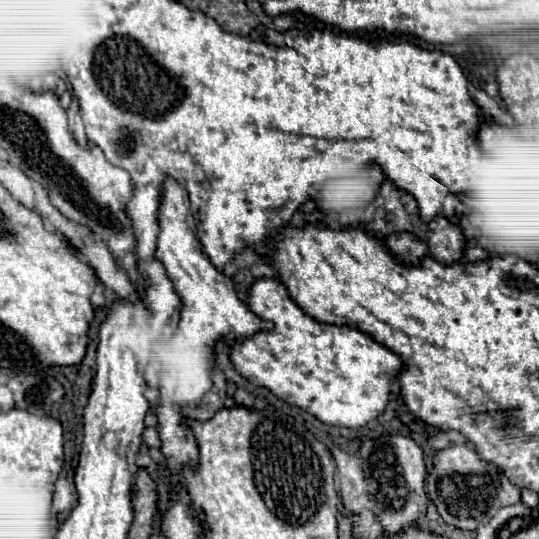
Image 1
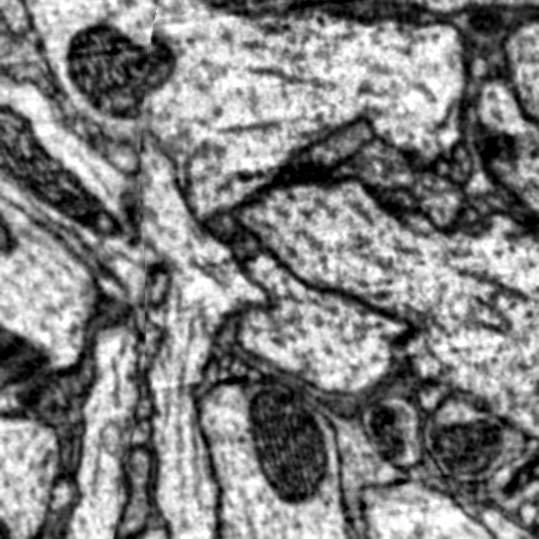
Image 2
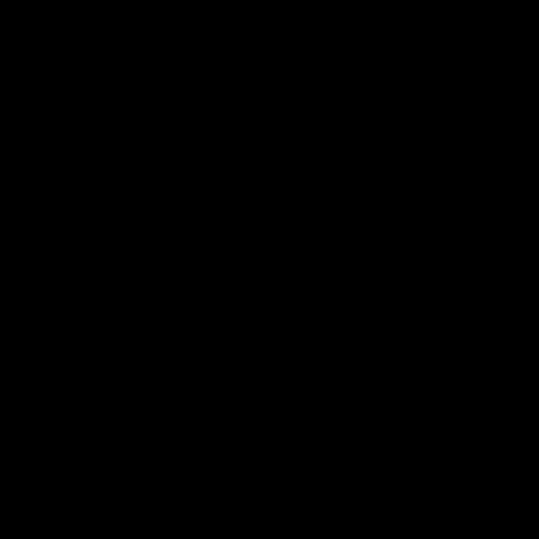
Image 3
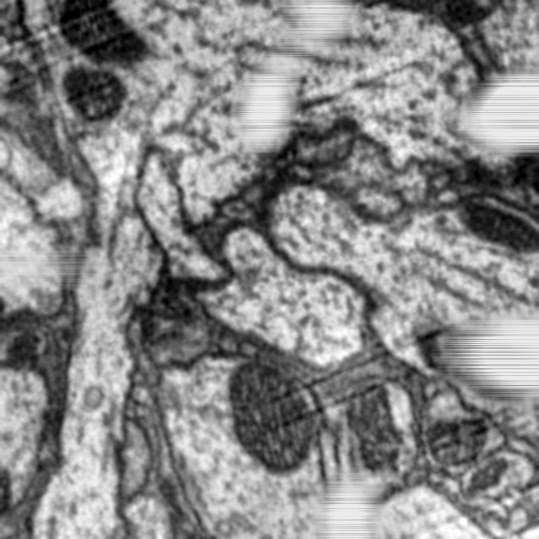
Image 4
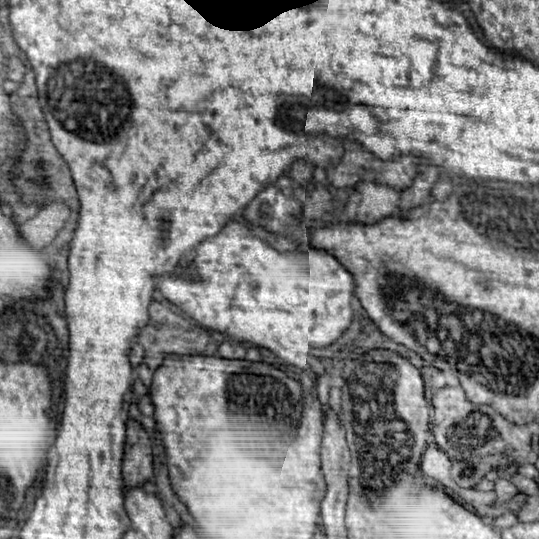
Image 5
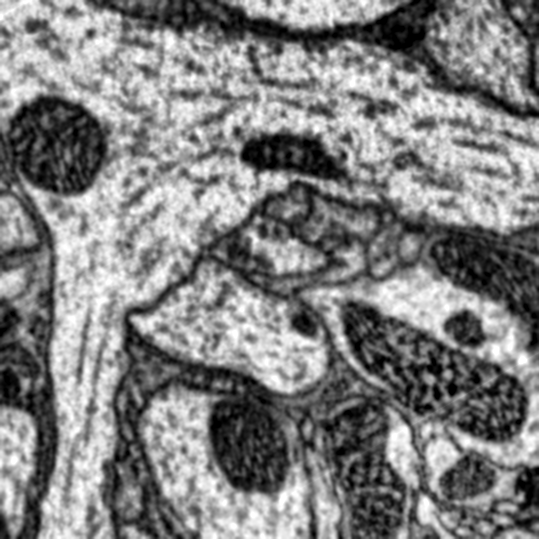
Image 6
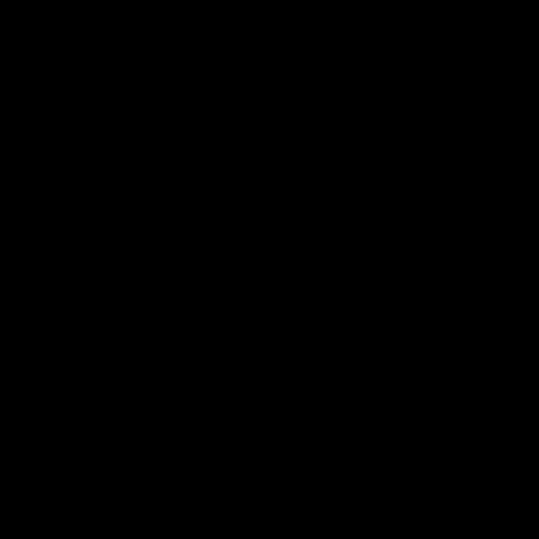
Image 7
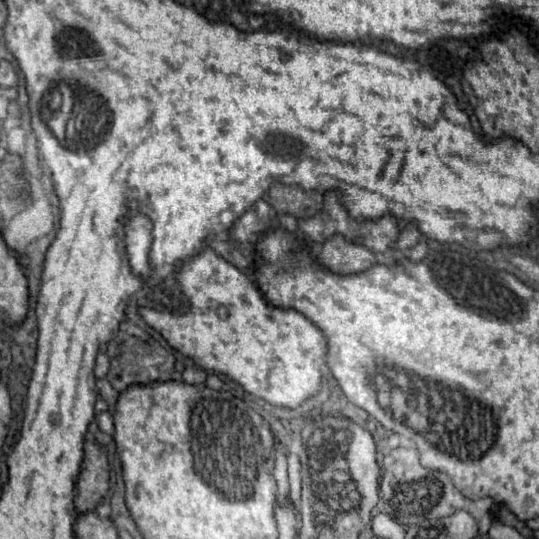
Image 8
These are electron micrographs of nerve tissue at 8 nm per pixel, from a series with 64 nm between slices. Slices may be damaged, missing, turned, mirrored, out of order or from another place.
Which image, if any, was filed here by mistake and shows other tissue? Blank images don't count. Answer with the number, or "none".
none

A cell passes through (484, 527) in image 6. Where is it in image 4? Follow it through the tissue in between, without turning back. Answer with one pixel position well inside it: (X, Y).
(519, 519)

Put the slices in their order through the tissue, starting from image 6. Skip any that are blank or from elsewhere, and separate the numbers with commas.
6, 5, 8, 4, 1, 2

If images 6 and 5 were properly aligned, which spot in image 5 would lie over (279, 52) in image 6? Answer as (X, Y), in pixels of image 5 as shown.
(317, 19)

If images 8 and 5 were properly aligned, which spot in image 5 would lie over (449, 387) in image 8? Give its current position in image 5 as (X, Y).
(487, 320)

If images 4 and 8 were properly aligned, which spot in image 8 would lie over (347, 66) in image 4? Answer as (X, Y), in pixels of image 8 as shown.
(332, 111)

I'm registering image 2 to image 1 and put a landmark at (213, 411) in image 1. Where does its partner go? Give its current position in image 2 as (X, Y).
(210, 379)

